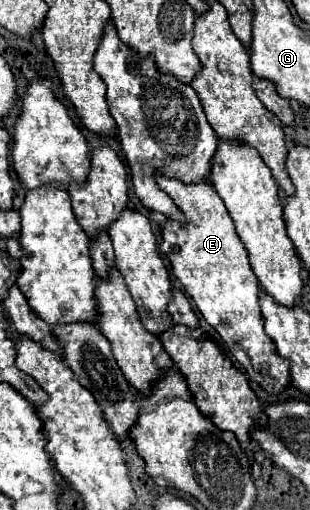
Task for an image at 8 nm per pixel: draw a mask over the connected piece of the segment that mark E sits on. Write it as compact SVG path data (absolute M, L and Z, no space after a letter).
M155 175L155 181L187 217L185 225L175 221L167 221L163 225L161 251L169 259L173 275L181 281L185 293L195 301L203 319L219 333L245 373L269 395L279 395L291 383L289 361L279 357L273 341L263 331L259 307L261 289L253 269L249 267L247 249L241 243L223 201L211 183L185 185L161 175Z

